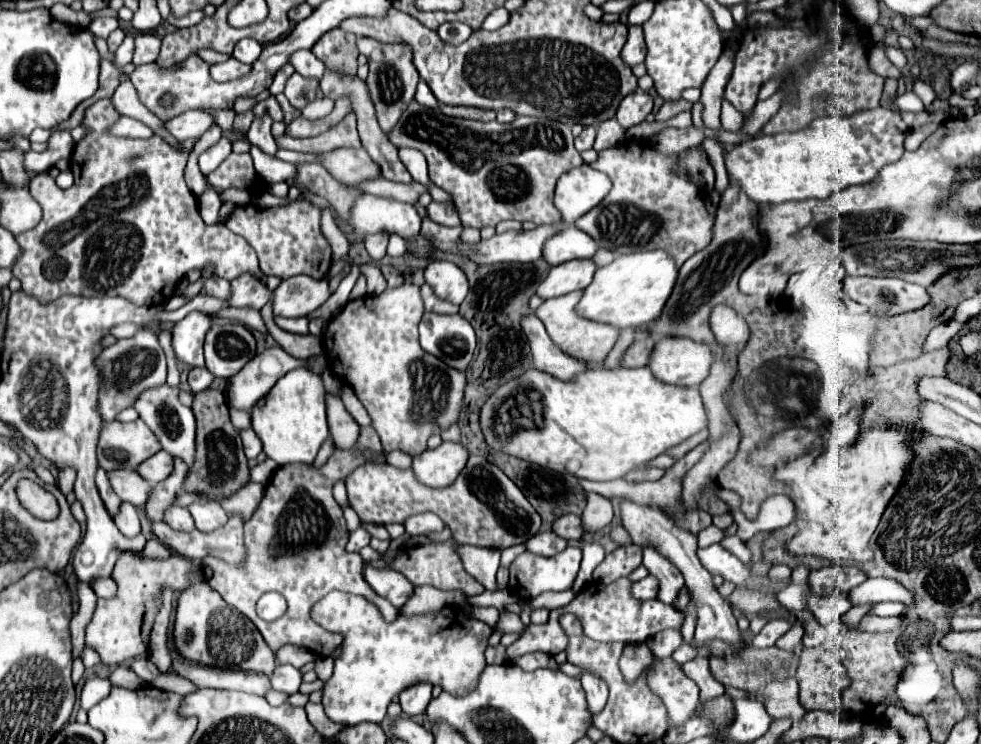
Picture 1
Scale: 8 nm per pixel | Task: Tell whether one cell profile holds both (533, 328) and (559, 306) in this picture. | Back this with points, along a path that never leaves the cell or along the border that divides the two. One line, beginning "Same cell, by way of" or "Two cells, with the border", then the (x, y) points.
Two cells, with the border (533, 314), (536, 314), (536, 317), (542, 321), (554, 345), (566, 355), (570, 355), (570, 357), (580, 361)

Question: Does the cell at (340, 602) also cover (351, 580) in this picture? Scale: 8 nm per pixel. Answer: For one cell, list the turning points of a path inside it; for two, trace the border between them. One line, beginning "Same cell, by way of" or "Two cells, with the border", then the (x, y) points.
Two cells, with the border (313, 607), (320, 599), (323, 599), (328, 593), (335, 590), (361, 595), (372, 602)

